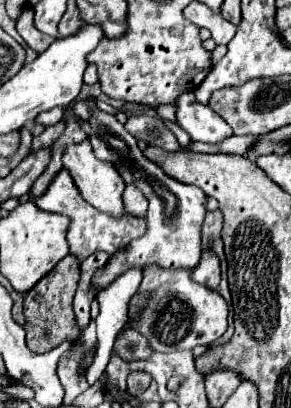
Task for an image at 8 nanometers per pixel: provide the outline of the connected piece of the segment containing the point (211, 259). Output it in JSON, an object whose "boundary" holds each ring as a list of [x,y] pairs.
{"boundary":[[[203,251],[199,265],[191,273],[191,279],[213,291],[219,287],[219,259],[213,251]]]}

